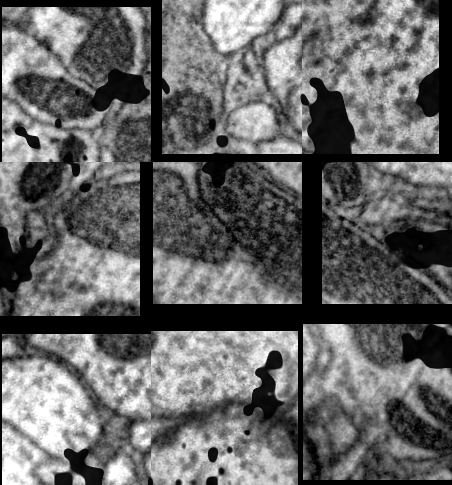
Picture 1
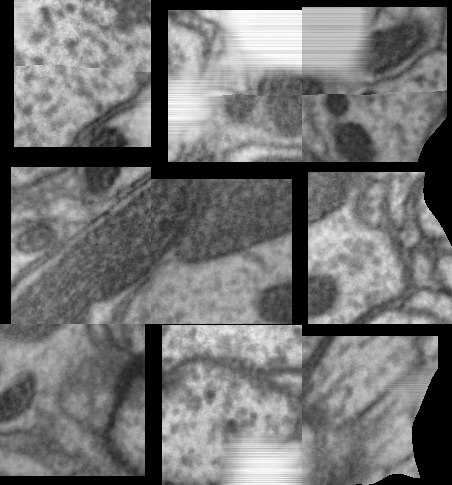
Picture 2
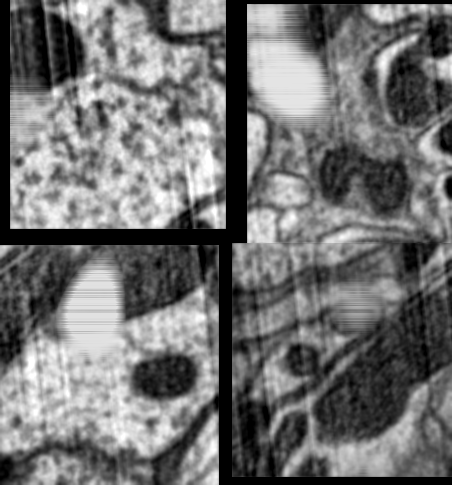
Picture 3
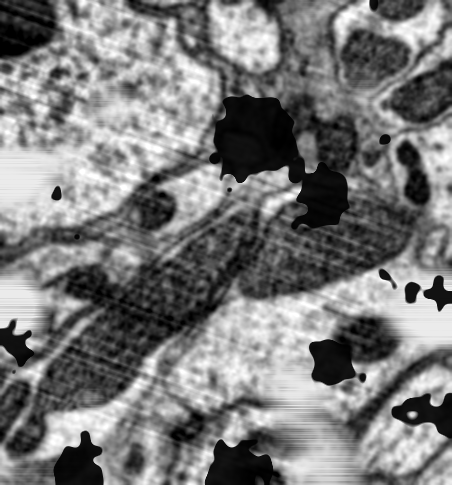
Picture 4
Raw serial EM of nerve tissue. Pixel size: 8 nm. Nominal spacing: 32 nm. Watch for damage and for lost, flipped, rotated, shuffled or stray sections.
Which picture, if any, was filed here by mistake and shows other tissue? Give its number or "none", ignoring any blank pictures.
none

